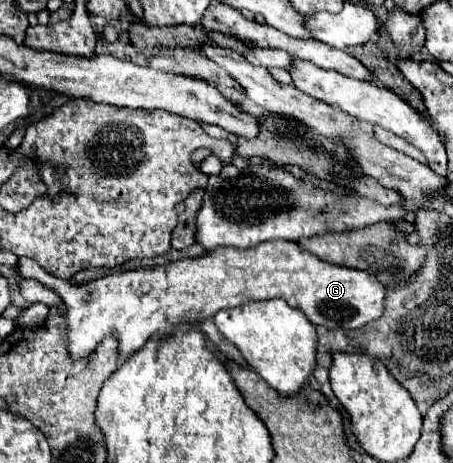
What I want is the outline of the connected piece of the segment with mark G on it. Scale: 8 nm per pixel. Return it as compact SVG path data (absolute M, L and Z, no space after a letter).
M271 240L249 250L219 246L199 258L183 258L153 268L121 270L85 286L73 286L63 278L39 268L31 258L19 258L21 276L55 290L65 306L69 320L69 354L73 360L87 358L103 336L115 332L121 338L119 352L131 356L155 332L171 334L173 326L189 320L203 320L223 308L235 308L247 302L281 298L289 306L299 308L315 326L329 330L361 328L383 314L385 288L375 276L323 262L297 242Z

